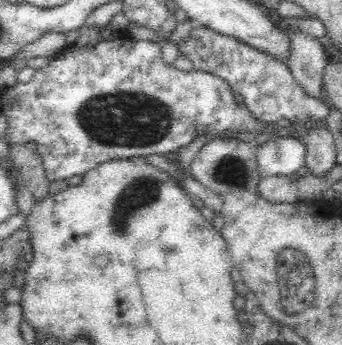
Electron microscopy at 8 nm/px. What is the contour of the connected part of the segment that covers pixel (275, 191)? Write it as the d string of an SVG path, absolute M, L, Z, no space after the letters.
M263 175L256 190L269 203L284 204L299 201L297 179L291 176Z

